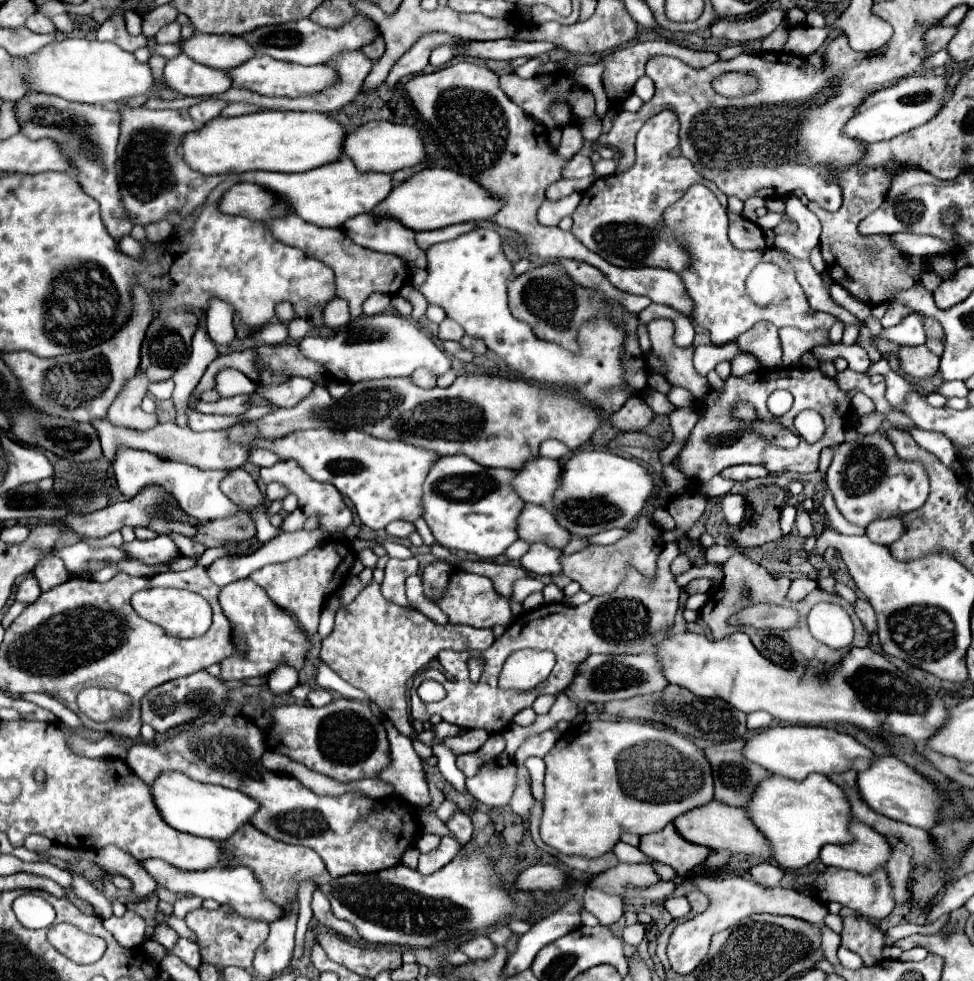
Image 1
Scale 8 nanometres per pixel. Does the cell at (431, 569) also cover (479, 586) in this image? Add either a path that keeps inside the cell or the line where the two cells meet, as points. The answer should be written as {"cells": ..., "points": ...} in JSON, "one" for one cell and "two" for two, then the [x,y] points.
{"cells":"two","points":[[435,601],[437,600],[437,597],[441,596],[443,589],[447,586],[450,574],[452,573],[452,570],[454,568]]}

